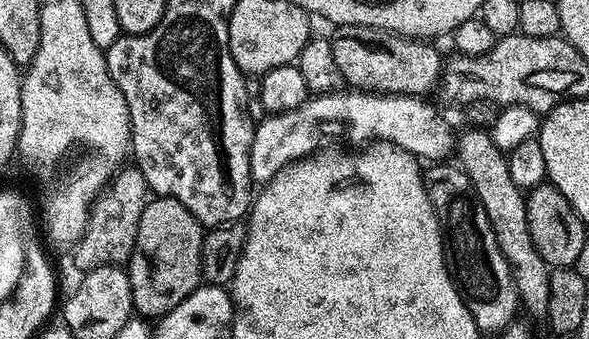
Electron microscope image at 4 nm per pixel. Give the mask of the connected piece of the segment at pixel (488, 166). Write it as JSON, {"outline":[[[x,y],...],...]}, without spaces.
{"outline":[[[469,127],[466,130],[455,141],[456,164],[467,175],[467,179],[471,179],[471,187],[475,195],[479,195],[479,203],[483,203],[483,211],[487,211],[487,219],[491,219],[491,231],[495,231],[499,251],[503,251],[503,259],[507,259],[511,267],[520,302],[524,308],[526,305],[538,315],[544,314],[551,266],[543,259],[543,255],[539,255],[535,239],[531,239],[525,206],[526,194],[512,181],[506,150],[498,147],[492,132],[481,127]]]}

